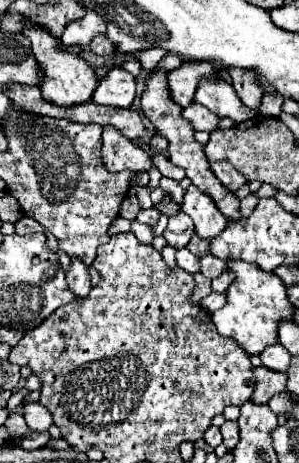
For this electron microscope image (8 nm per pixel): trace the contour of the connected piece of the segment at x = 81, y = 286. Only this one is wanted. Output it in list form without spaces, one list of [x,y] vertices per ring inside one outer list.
[[[70,259],[70,265],[66,269],[66,281],[70,285],[70,291],[74,291],[74,295],[78,299],[86,297],[90,287],[90,275],[88,275],[88,265],[82,263],[82,259]]]

